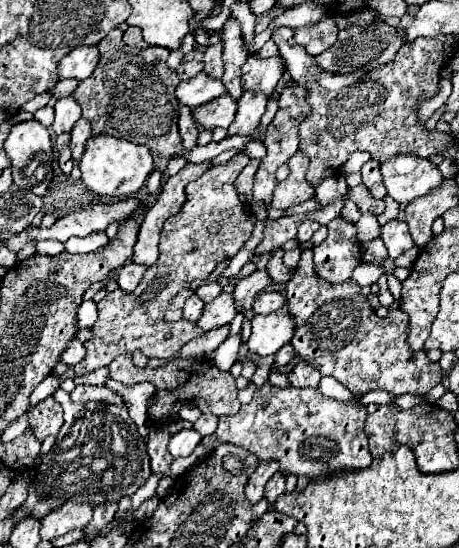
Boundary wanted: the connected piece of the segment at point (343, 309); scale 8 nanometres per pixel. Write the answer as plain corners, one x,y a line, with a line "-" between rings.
303,250
295,276
287,282
287,304
295,316
295,334
291,346
295,354
317,368
323,376
337,378
353,394
385,390
395,396
423,396
443,378
437,362
429,362
425,352
413,352
407,346
407,314
399,308
389,310
387,318
379,318
361,296
355,282
329,284
313,272
313,254

